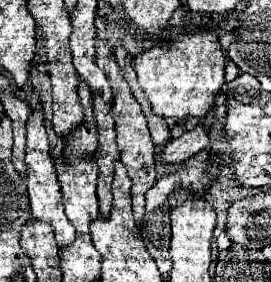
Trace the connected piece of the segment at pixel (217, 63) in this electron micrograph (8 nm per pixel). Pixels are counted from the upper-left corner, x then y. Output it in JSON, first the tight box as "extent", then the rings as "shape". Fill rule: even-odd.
{"extent":[136,32,226,120],"shape":[[[210,32],[178,34],[170,44],[152,46],[136,54],[138,82],[150,98],[154,114],[174,120],[204,118],[208,114],[216,92],[224,84],[224,66],[226,52],[218,44],[218,36]]]}

